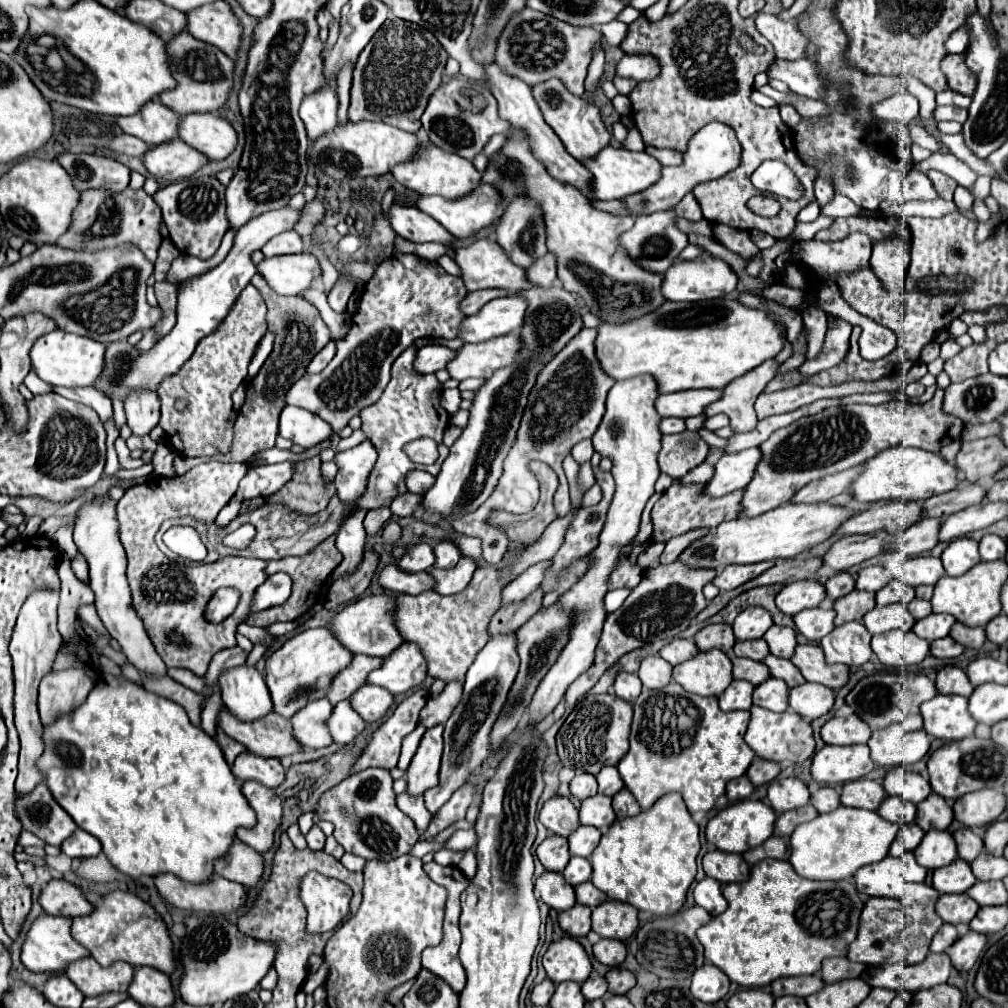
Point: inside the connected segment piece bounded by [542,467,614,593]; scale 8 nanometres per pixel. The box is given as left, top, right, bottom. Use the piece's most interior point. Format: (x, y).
(582, 537)

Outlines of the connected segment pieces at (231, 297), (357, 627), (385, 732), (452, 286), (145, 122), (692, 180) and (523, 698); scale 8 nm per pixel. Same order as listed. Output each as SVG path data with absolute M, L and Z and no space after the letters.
M284 207L278 211L262 213L254 219L250 219L250 223L246 223L244 227L240 227L226 259L212 271L208 271L200 277L194 277L192 281L182 285L182 289L178 293L178 323L174 325L174 329L164 339L160 339L150 351L144 351L144 353L136 351L126 341L110 343L106 349L106 367L104 367L104 373L100 375L100 379L96 381L96 387L102 389L108 397L116 395L124 401L130 387L142 385L148 389L156 389L158 383L162 381L162 377L174 375L184 365L184 361L190 359L198 341L218 329L222 319L228 315L230 305L238 299L238 295L244 291L244 287L256 275L258 269L252 263L252 253L258 251L274 235L292 231L300 219L300 213L302 213L302 209Z
M370 595L358 599L346 605L328 627L336 633L340 643L354 653L386 657L404 643L402 635L398 635L398 627L394 627L394 595Z
M418 689L414 695L404 699L396 707L392 717L388 717L380 725L380 729L374 731L368 747L356 761L352 773L368 767L382 767L382 769L396 767L402 739L416 729L418 715L420 715L420 709L426 705L426 699L428 699L428 693L424 689Z
M394 253L388 261L378 265L374 277L366 283L360 295L358 311L350 317L346 335L334 341L336 355L330 361L330 365L318 375L306 373L302 379L298 379L286 393L286 403L316 413L326 423L330 423L334 431L346 427L350 417L358 415L360 409L380 399L384 387L390 381L390 367L406 347L410 347L416 339L422 339L422 337L434 337L434 339L456 339L458 337L462 319L466 319L459 305L467 293L462 279L448 275L440 265L434 265L434 263L424 265L418 255Z
M150 101L142 107L140 113L130 117L118 117L116 121L124 133L134 135L156 147L178 137L180 115L176 111L170 111L170 107L162 105L160 101Z
M708 123L690 139L682 165L664 167L658 183L654 183L652 187L648 187L642 193L626 197L624 201L634 215L648 215L648 213L654 213L654 211L666 211L666 209L674 207L698 183L718 179L718 177L726 175L728 171L734 171L740 163L740 157L742 157L742 147L740 147L740 143L734 135L734 129L724 125L724 123Z
M552 603L550 607L538 611L530 621L526 621L518 629L516 635L518 635L518 653L520 653L522 663L520 663L520 671L516 675L516 681L508 693L508 701L504 703L498 719L494 721L492 731L490 731L490 753L494 753L506 741L506 737L516 729L528 703L532 701L532 695L534 695L538 683L548 673L548 669L556 663L562 647L566 645L566 639L570 639L570 615L566 615L566 611L558 611L558 607L554 607L554 603Z

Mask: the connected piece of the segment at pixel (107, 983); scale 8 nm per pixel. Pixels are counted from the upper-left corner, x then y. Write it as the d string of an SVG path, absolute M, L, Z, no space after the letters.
M86 957L70 963L64 973L84 997L94 997L112 991L128 991L134 977L134 967L120 961L110 967L102 967L92 957Z

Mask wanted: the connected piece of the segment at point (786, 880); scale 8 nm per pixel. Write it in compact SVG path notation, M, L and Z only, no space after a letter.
M778 859L758 861L748 881L728 883L722 893L728 909L700 927L698 939L704 945L706 959L742 987L764 987L780 977L814 975L820 971L822 959L846 955L848 945L858 935L858 921L864 907L852 881L810 881L800 877L788 861Z

